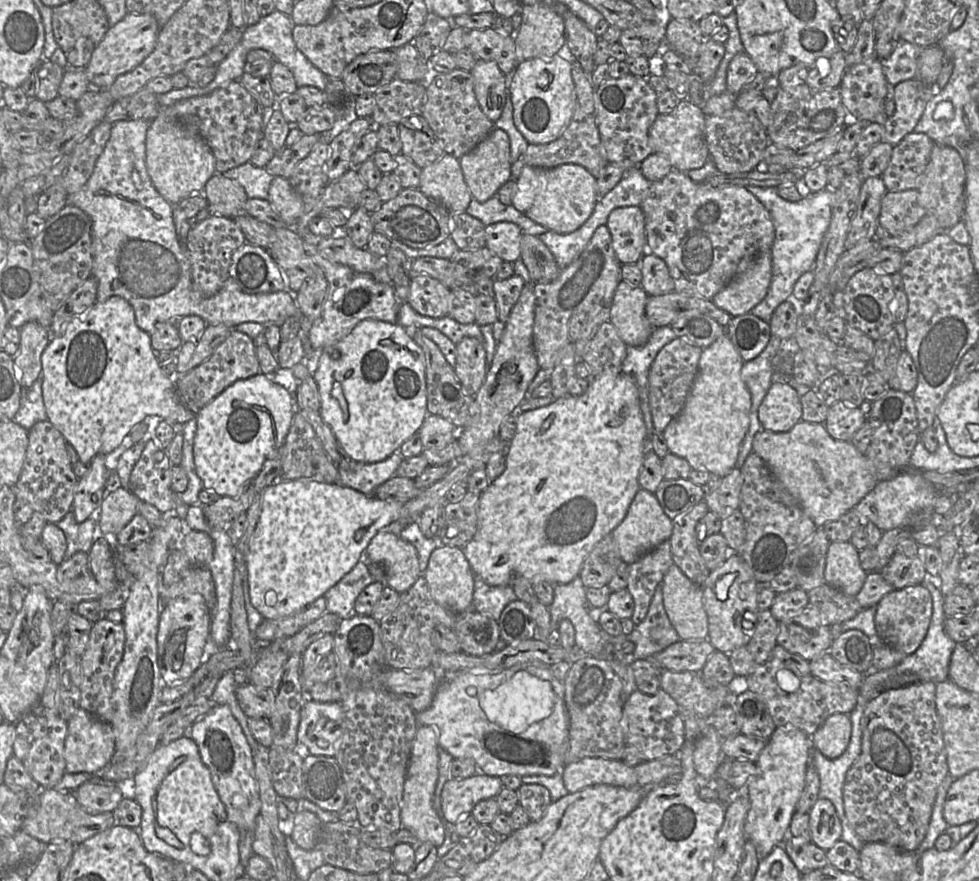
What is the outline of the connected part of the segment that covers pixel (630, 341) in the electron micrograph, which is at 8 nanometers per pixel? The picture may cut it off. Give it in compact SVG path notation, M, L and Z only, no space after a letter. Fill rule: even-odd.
M623 279L615 291L609 321L616 327L620 338L627 346L643 346L656 328L650 323L645 313L647 299L648 294L641 286L633 286Z

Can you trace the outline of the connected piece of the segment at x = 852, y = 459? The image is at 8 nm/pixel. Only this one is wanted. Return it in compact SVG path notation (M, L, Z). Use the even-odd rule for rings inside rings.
M799 421L787 432L759 431L753 439L752 450L766 463L777 482L791 495L794 505L821 528L825 523L838 520L866 496L878 483L874 468L851 441L832 438L823 423Z

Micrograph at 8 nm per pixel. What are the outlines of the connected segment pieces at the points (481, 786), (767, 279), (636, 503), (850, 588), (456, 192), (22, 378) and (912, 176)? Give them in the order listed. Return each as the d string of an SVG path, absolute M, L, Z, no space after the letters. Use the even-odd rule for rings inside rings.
M479 770L467 778L452 778L442 789L442 815L447 821L456 823L465 815L471 815L479 801L495 798L502 788L500 777L487 775Z
M771 249L743 259L728 285L712 302L732 317L750 313L766 296L772 279Z
M640 488L625 518L610 534L618 546L622 561L631 564L662 542L669 540L672 530L673 521L665 514L655 494Z
M830 542L824 570L825 583L855 597L867 576L859 561L858 550L849 542Z
M447 153L422 169L418 189L452 214L465 212L472 200L459 159Z
M30 321L20 328L20 348L14 357L17 381L23 389L30 388L42 371L41 357L51 340L50 329Z
M924 133L907 134L893 147L889 164L882 174L887 191L917 189L936 143Z

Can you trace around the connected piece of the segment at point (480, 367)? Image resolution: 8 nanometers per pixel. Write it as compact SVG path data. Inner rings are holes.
M465 337L456 344L457 358L453 368L463 391L475 396L487 374L486 349L474 337Z

